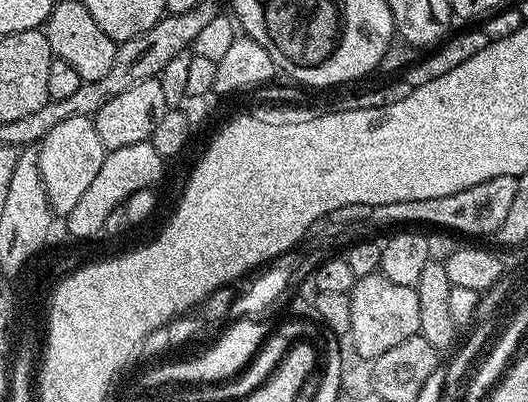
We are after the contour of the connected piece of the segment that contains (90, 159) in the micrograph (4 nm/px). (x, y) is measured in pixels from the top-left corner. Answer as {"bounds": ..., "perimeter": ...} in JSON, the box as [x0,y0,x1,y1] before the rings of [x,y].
{"bounds":[37,116,108,218],"perimeter":[[[89,116],[66,117],[59,125],[53,126],[37,145],[38,169],[48,194],[50,210],[55,217],[65,218],[80,202],[84,190],[96,179],[96,173],[104,162],[108,149],[100,142],[96,126]]]}

